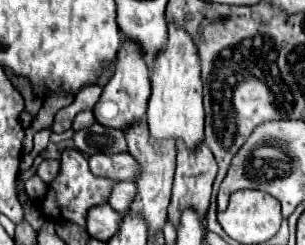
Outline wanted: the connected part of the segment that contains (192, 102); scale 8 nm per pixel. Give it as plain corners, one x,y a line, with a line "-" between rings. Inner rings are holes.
173,22
167,24
165,48
153,58
153,64
151,64
151,98
149,98
149,108
147,108
147,124
155,140
161,140
161,138
185,140
185,144
191,148
203,140
203,82
201,82
197,46
193,38

